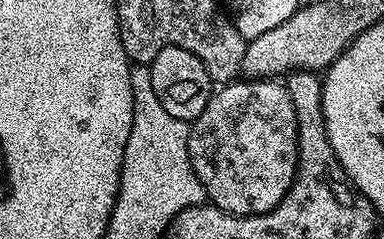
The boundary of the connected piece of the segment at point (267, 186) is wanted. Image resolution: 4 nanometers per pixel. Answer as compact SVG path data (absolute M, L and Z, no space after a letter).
M233 81L219 89L213 90L210 101L206 101L206 109L196 119L191 120L188 132L188 160L192 162L194 173L198 173L198 181L202 181L205 196L210 197L215 206L221 207L229 215L247 217L250 215L265 215L273 211L286 197L290 185L296 176L296 154L298 153L298 121L294 117L294 105L290 101L287 86L280 81Z

